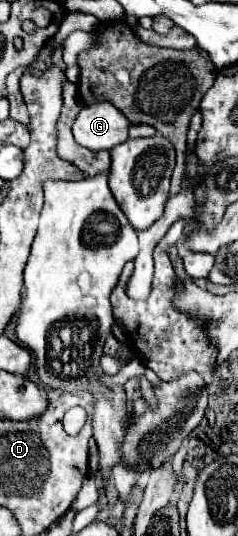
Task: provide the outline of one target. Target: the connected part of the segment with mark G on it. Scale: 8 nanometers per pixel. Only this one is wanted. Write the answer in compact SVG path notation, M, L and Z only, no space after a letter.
M96 102L80 110L72 134L78 144L90 150L112 150L128 140L130 122L110 102Z

